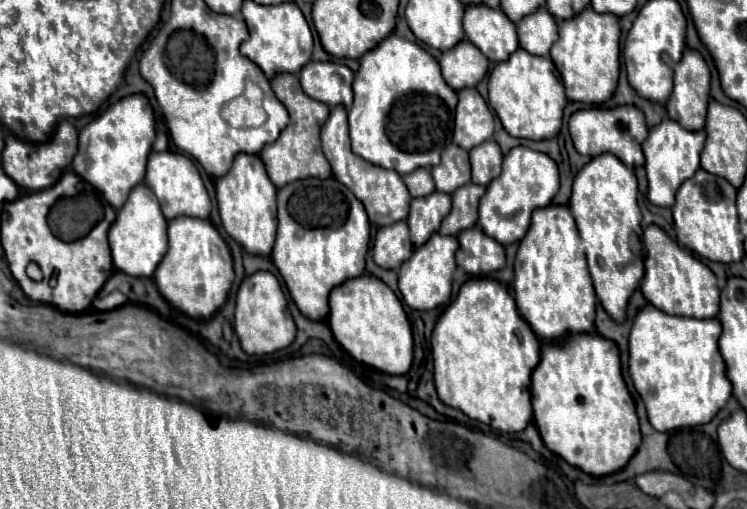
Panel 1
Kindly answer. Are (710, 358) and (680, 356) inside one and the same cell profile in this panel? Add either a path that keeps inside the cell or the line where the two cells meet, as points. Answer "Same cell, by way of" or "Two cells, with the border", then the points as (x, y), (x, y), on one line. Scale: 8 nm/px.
Same cell, by way of (707, 356)

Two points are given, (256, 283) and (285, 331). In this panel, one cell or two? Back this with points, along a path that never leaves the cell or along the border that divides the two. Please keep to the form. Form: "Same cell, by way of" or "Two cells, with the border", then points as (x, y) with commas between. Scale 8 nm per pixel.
Same cell, by way of (273, 304)

